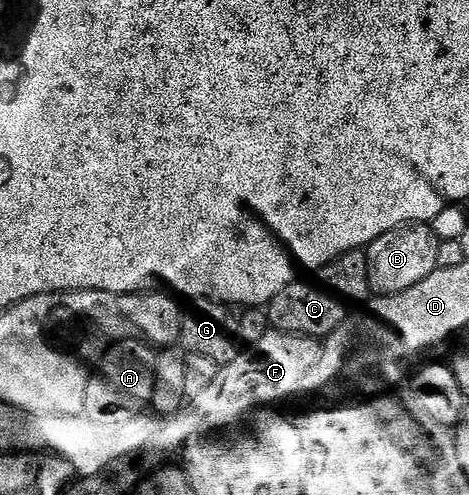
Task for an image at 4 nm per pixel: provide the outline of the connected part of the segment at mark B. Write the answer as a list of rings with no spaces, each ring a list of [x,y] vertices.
[[[429,223],[402,224],[398,228],[388,230],[388,234],[380,234],[376,242],[372,242],[365,249],[368,262],[368,278],[371,289],[377,295],[400,294],[400,290],[409,290],[416,286],[416,282],[424,282],[428,274],[432,274],[439,267],[436,262],[439,239],[434,234]]]

